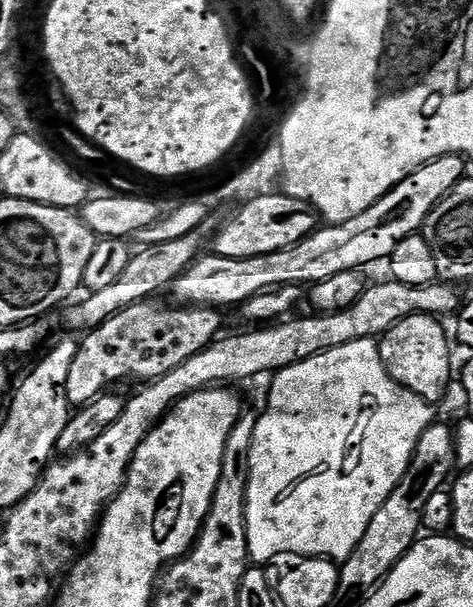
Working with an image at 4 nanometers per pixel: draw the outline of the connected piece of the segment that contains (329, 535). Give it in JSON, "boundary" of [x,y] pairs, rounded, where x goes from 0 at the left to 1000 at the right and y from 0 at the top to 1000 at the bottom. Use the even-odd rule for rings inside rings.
{"boundary":[[[786,560],[776,567],[698,573],[698,580],[681,580],[645,596],[607,603],[603,610],[586,610],[573,624],[575,638],[567,643],[567,671],[541,690],[537,725],[529,738],[529,778],[524,779],[524,815],[520,817],[520,870],[524,871],[524,916],[535,928],[575,929],[579,916],[596,911],[626,911],[630,916],[725,923],[757,903],[765,883],[774,883],[774,870],[782,857],[791,857],[791,843],[816,830],[825,811],[852,791],[879,750],[894,713],[915,700],[915,664],[892,652],[846,636],[816,613],[808,600],[801,562]]]}

